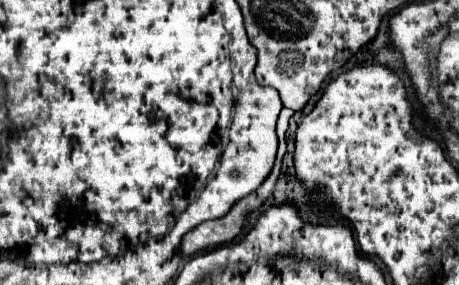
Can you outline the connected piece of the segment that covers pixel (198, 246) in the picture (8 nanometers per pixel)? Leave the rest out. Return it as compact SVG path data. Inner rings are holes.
M282 109L280 117L278 117L278 139L280 139L280 147L278 147L278 155L276 155L276 165L274 165L272 173L268 175L268 179L266 179L266 181L264 181L264 183L262 183L254 193L250 193L248 197L240 199L240 201L232 207L232 211L230 211L228 215L224 215L222 219L216 219L216 221L204 221L200 227L196 227L196 229L192 229L188 235L184 235L184 239L182 239L182 253L184 253L186 257L196 255L196 253L206 251L206 249L214 249L214 247L218 247L218 245L224 245L224 243L234 241L234 239L242 233L242 227L248 223L248 215L250 215L250 211L260 209L260 207L264 205L264 201L266 201L268 197L272 197L274 187L276 187L276 181L278 181L278 177L280 177L282 157L284 157L284 153L286 153L286 129L288 129L288 119L292 117L292 113L294 113L292 109Z

